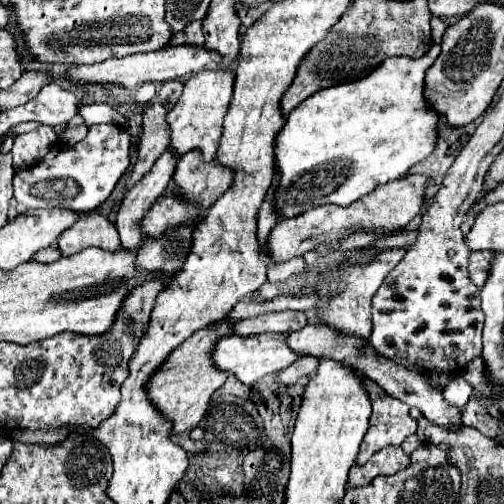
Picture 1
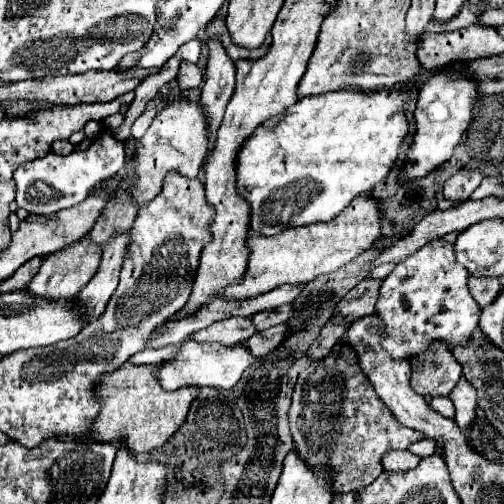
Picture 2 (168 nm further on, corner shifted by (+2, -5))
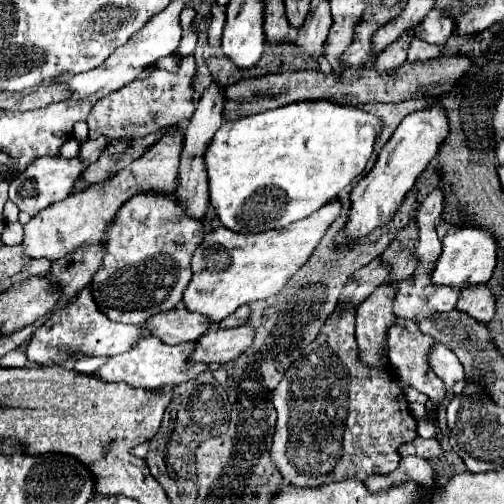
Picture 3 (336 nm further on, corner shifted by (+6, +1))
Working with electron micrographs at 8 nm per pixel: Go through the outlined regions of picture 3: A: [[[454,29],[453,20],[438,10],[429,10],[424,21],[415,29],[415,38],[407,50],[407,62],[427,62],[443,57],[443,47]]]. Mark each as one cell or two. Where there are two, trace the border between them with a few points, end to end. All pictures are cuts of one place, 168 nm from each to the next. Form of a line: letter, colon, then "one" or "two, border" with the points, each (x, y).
A: two, border (415, 37), (429, 42), (442, 47)

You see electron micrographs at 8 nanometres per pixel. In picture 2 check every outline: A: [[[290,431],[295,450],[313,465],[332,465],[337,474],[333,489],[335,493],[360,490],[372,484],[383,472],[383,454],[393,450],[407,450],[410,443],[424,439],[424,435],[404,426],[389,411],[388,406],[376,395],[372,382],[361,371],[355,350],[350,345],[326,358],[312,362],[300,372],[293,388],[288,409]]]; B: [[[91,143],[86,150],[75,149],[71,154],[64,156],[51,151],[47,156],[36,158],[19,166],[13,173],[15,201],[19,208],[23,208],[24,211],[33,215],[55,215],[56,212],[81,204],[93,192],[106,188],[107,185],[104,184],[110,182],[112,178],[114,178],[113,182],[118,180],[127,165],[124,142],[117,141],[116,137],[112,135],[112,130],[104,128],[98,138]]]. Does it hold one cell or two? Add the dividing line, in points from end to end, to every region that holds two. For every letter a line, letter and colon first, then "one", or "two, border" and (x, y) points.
A: one
B: one

